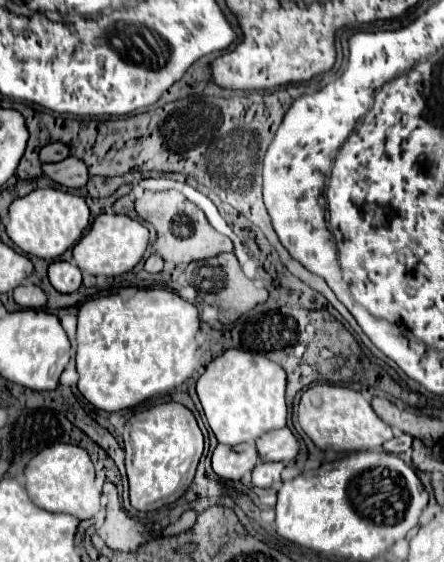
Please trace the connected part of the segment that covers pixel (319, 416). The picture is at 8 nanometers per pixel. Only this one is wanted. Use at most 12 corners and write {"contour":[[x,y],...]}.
{"contour":[[317,383],[299,425],[323,451],[371,451],[393,437],[353,389]]}

